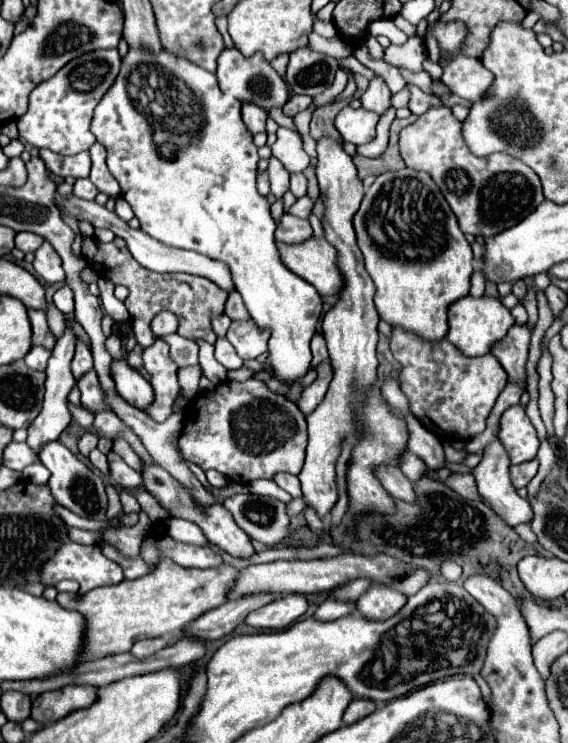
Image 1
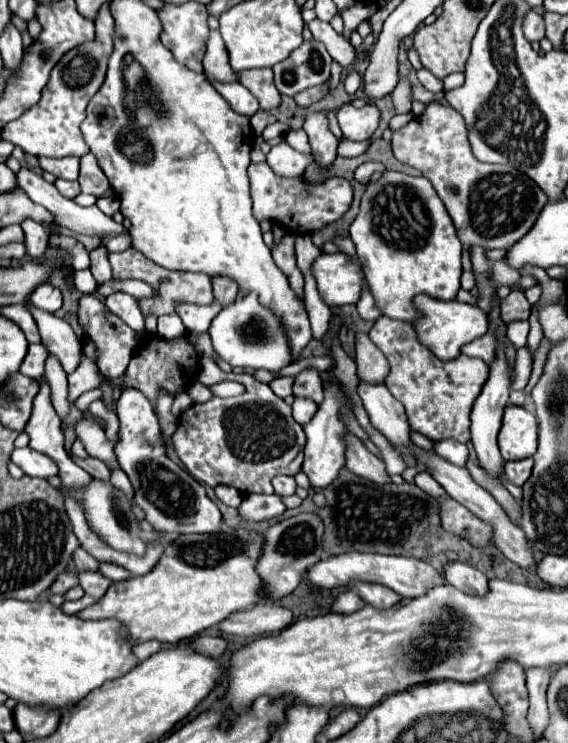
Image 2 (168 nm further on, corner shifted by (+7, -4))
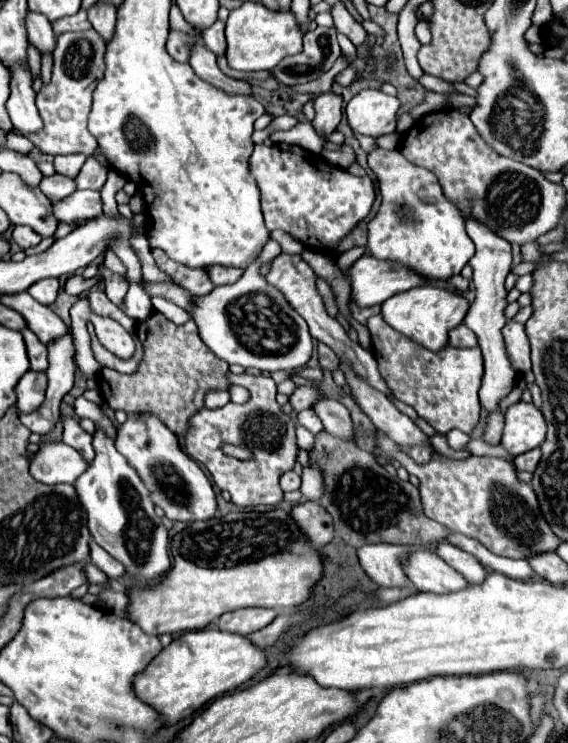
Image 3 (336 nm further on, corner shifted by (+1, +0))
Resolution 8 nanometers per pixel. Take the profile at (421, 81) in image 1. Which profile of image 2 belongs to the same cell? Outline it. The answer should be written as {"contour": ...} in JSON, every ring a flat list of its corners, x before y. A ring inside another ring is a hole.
{"contour":[[430,103,422,115,394,131,392,151,398,161,418,169,432,183,464,245,510,249,532,229,542,207,548,203,546,193,526,173,510,165,478,161,472,155,464,119,452,107]]}

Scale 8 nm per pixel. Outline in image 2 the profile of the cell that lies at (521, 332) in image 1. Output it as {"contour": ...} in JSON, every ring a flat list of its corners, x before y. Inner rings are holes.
{"contour":[[486,333,486,335,466,343,460,351,464,355,468,355,468,357,478,357,478,359,490,363,494,359,494,355,496,355,496,339,490,333]]}

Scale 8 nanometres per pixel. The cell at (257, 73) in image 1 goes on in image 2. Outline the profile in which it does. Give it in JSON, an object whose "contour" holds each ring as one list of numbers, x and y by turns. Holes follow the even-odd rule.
{"contour":[[210,31,206,39,206,53,204,53,204,69,216,81,236,81,236,73,228,63,228,53,224,41,218,31]]}

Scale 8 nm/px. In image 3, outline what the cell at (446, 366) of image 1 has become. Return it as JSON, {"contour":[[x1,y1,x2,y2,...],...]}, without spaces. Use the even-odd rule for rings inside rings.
{"contour":[[382,315,370,317,366,325,372,333,372,353,378,361,378,369,392,393,396,393,396,399,414,407,416,413,440,435,452,429,460,429,470,435,480,419,478,389,484,373,482,351,478,347,456,349,448,345,446,349,434,353,392,329]]}

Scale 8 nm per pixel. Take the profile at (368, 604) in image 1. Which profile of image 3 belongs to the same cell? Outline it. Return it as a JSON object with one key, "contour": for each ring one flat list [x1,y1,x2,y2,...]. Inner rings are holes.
{"contour":[[364,545,358,549,358,559,378,587,408,587,410,581,400,567,400,559,406,553,408,547,402,545]]}

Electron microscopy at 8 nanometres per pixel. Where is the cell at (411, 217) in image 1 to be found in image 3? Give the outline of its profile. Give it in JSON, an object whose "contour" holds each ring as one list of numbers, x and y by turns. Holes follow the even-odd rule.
{"contour":[[380,147,374,149,368,155,368,167,380,181,380,193,382,193,382,203,380,203,378,213,374,215,374,219,368,221,368,245,366,247,370,255,378,259,386,259,396,265,404,265,424,279,446,281,452,275,460,273,462,267,474,255,474,245,464,229,464,219,460,217,460,211,452,207,450,201,444,197,438,179,428,169,416,167,410,161,406,161,406,157,402,157,398,149,392,149,392,151,380,149]]}

